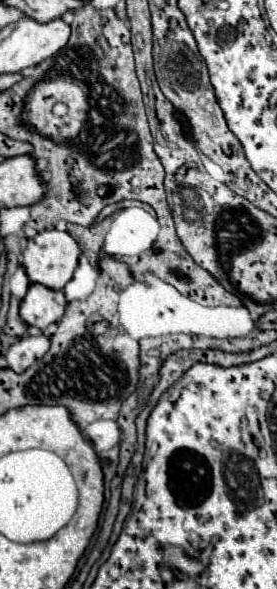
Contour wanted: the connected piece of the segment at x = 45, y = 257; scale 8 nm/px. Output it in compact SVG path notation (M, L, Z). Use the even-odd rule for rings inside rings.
M50 229L36 233L28 241L28 247L22 253L22 267L26 269L26 275L32 283L40 283L48 289L62 289L72 279L72 273L78 265L78 257L80 257L80 247L74 241L74 237L66 231Z

